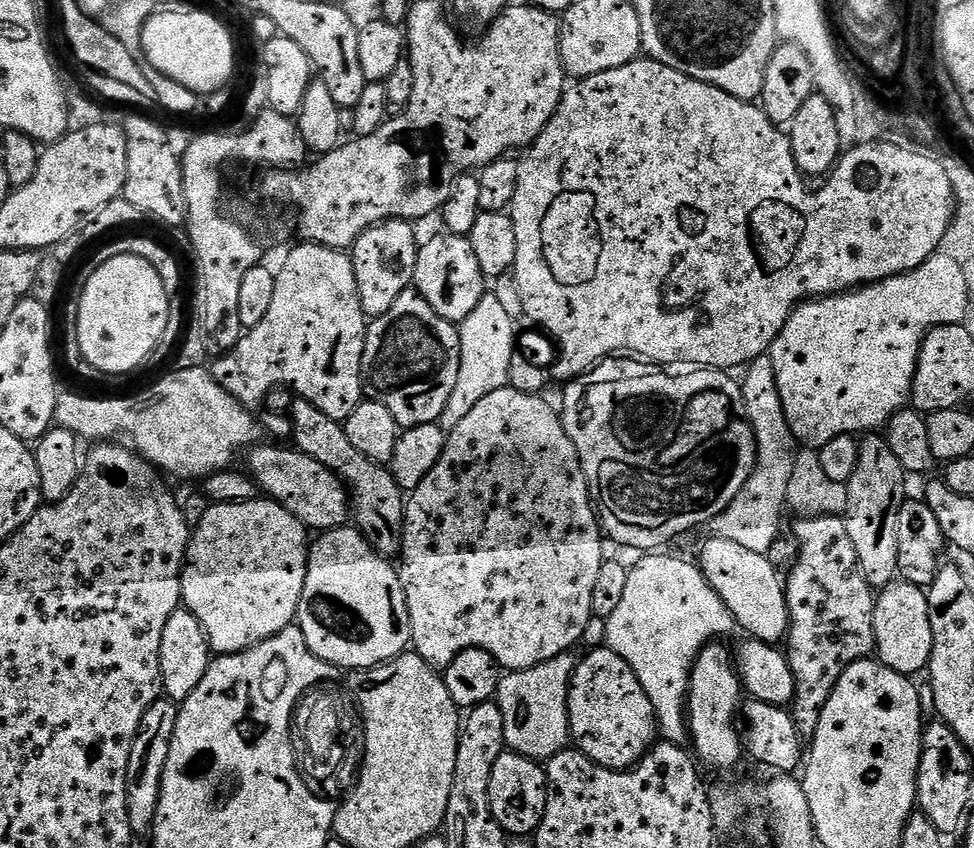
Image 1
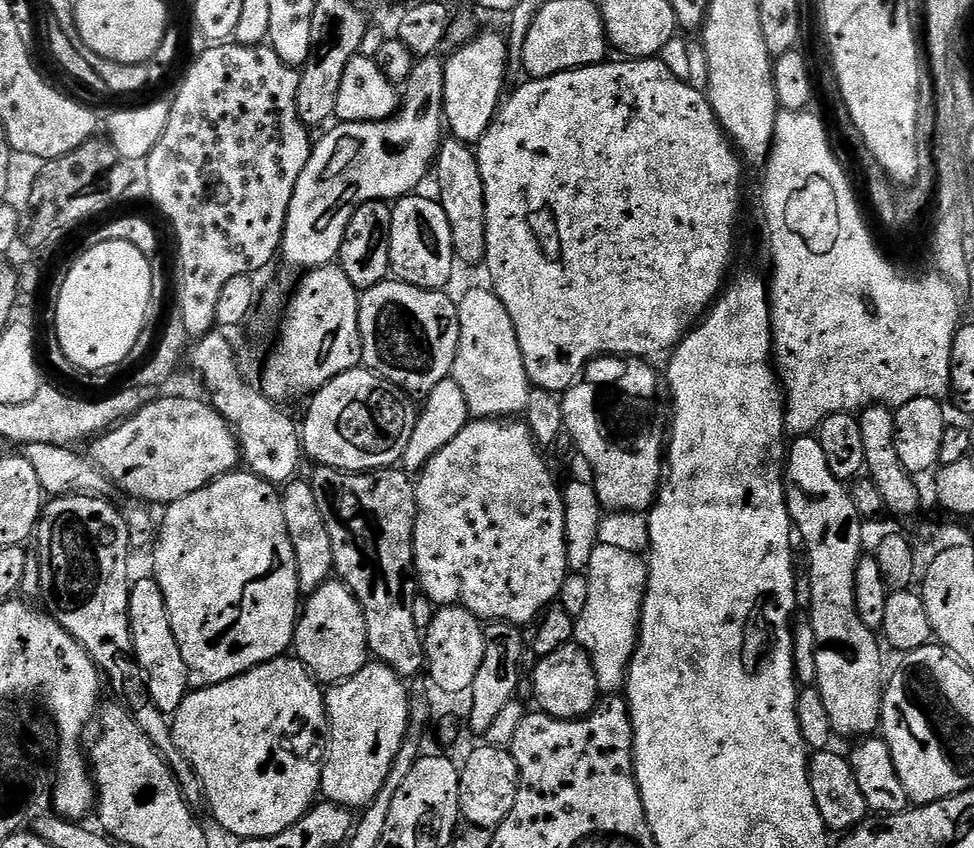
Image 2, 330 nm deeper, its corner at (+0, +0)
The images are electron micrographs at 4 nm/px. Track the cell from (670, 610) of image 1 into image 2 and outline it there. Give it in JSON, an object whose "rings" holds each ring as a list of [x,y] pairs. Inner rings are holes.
{"rings":[[[599,543],[593,550],[588,569],[588,604],[575,621],[575,641],[591,654],[600,689],[612,692],[610,694],[617,693],[614,691],[625,685],[639,643],[648,569],[642,560],[639,553]]]}

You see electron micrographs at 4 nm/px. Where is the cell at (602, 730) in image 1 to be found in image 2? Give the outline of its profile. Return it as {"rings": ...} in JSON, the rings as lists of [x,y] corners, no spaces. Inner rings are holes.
{"rings":[[[571,642],[555,650],[552,654],[535,661],[536,669],[531,669],[530,680],[536,683],[536,700],[539,711],[556,716],[559,720],[579,720],[597,707],[596,699],[602,696],[598,674],[595,672],[591,654],[576,642]]]}

